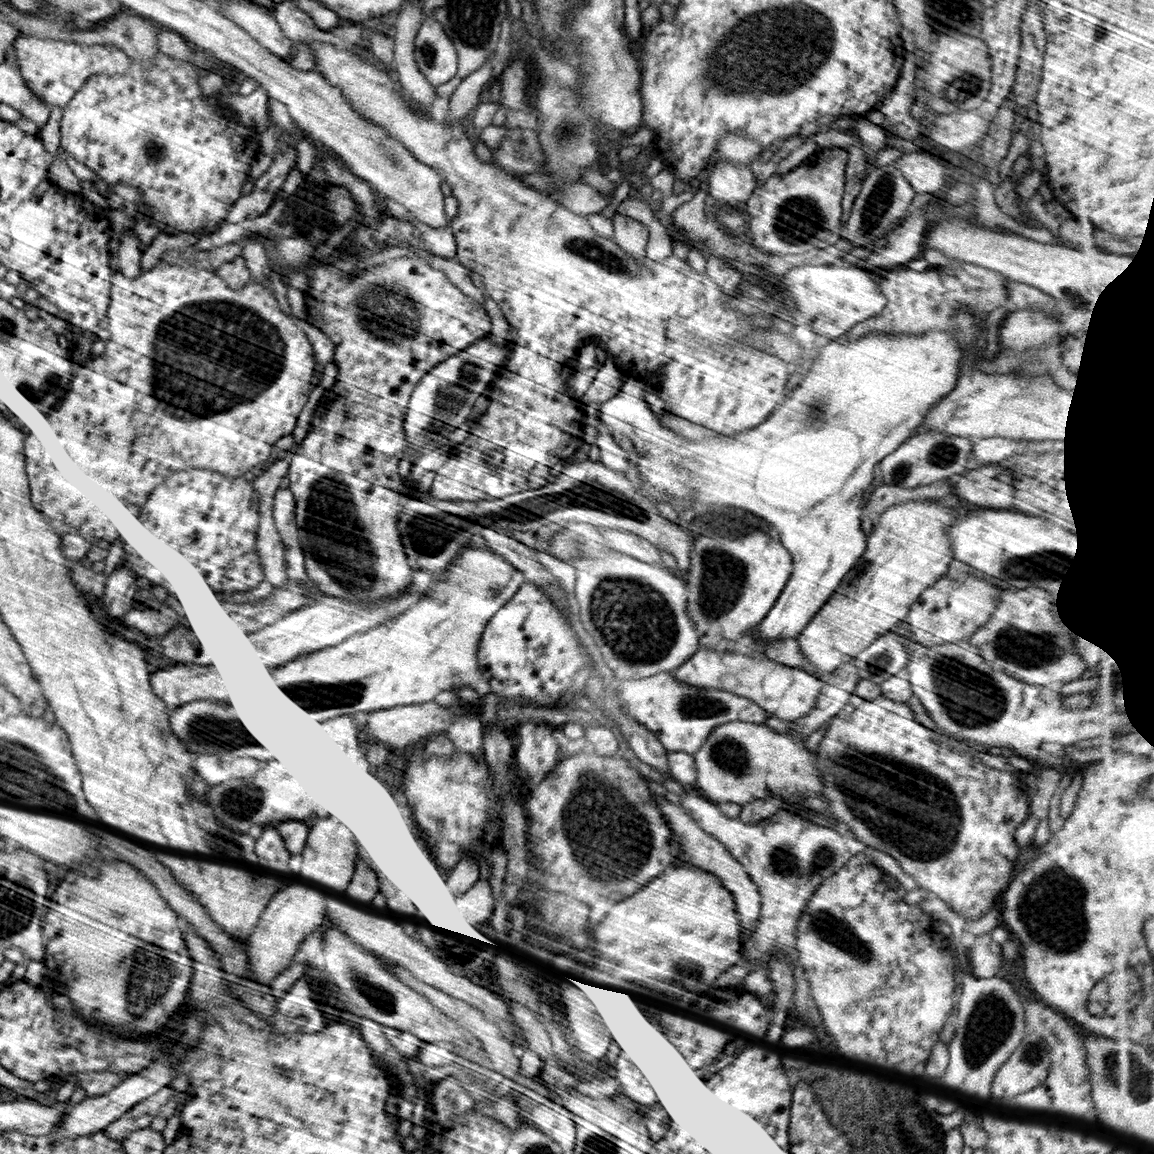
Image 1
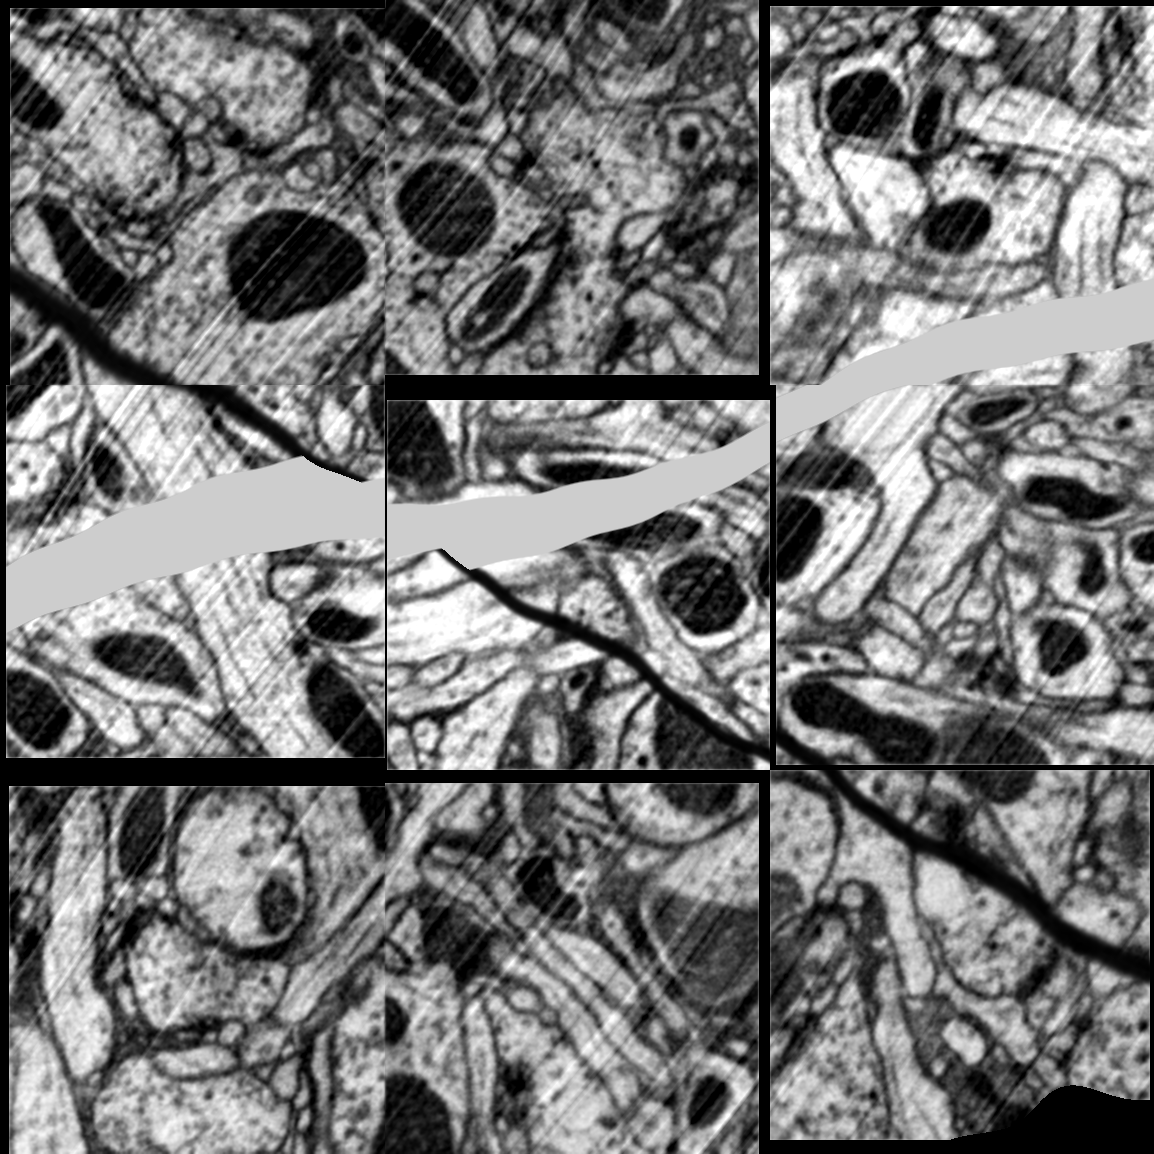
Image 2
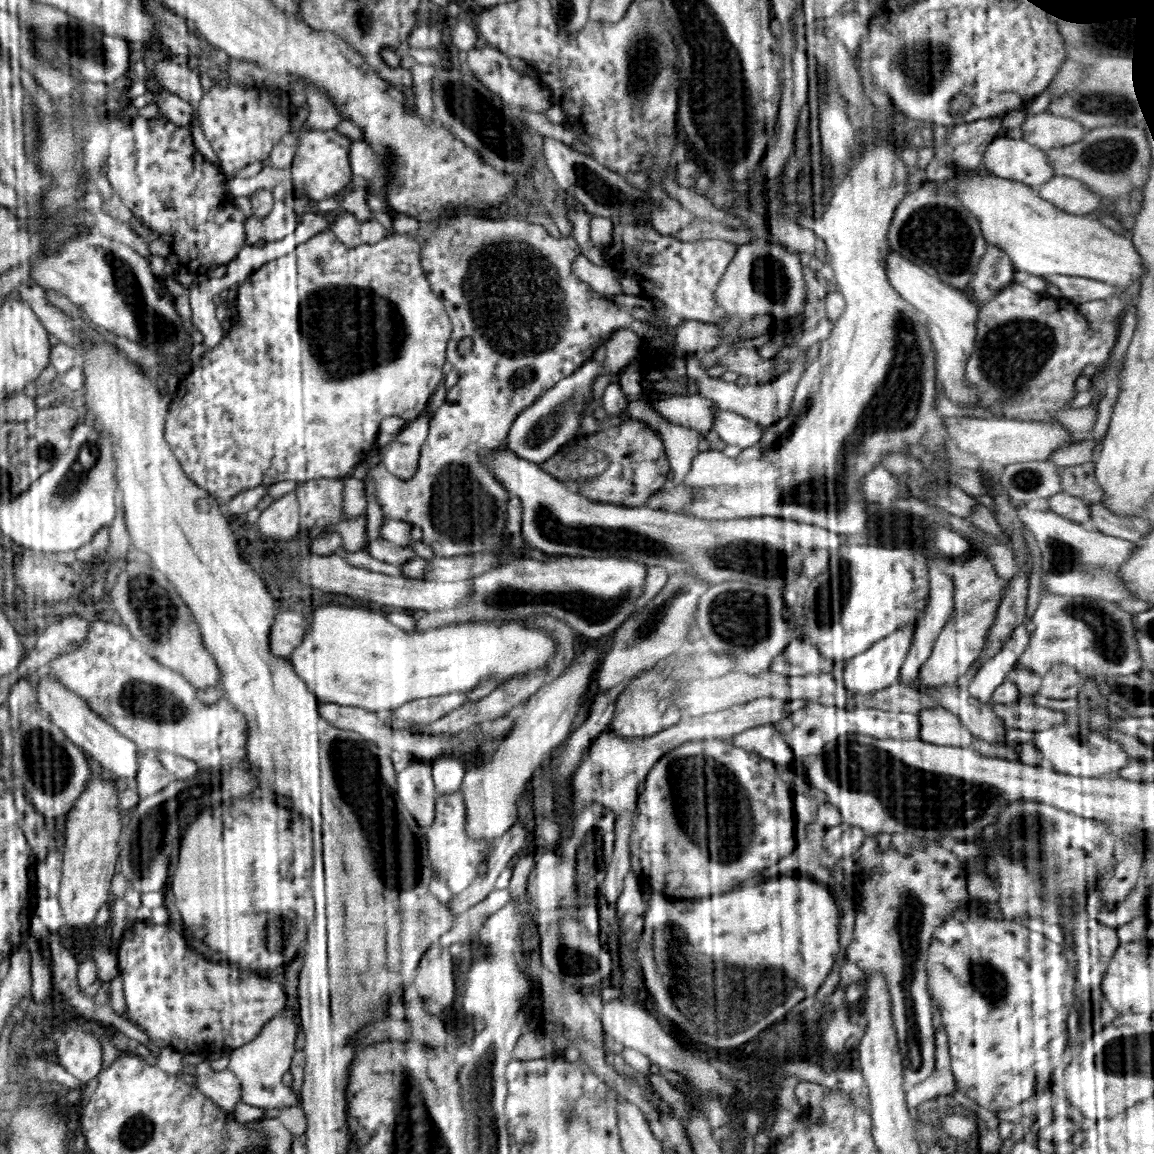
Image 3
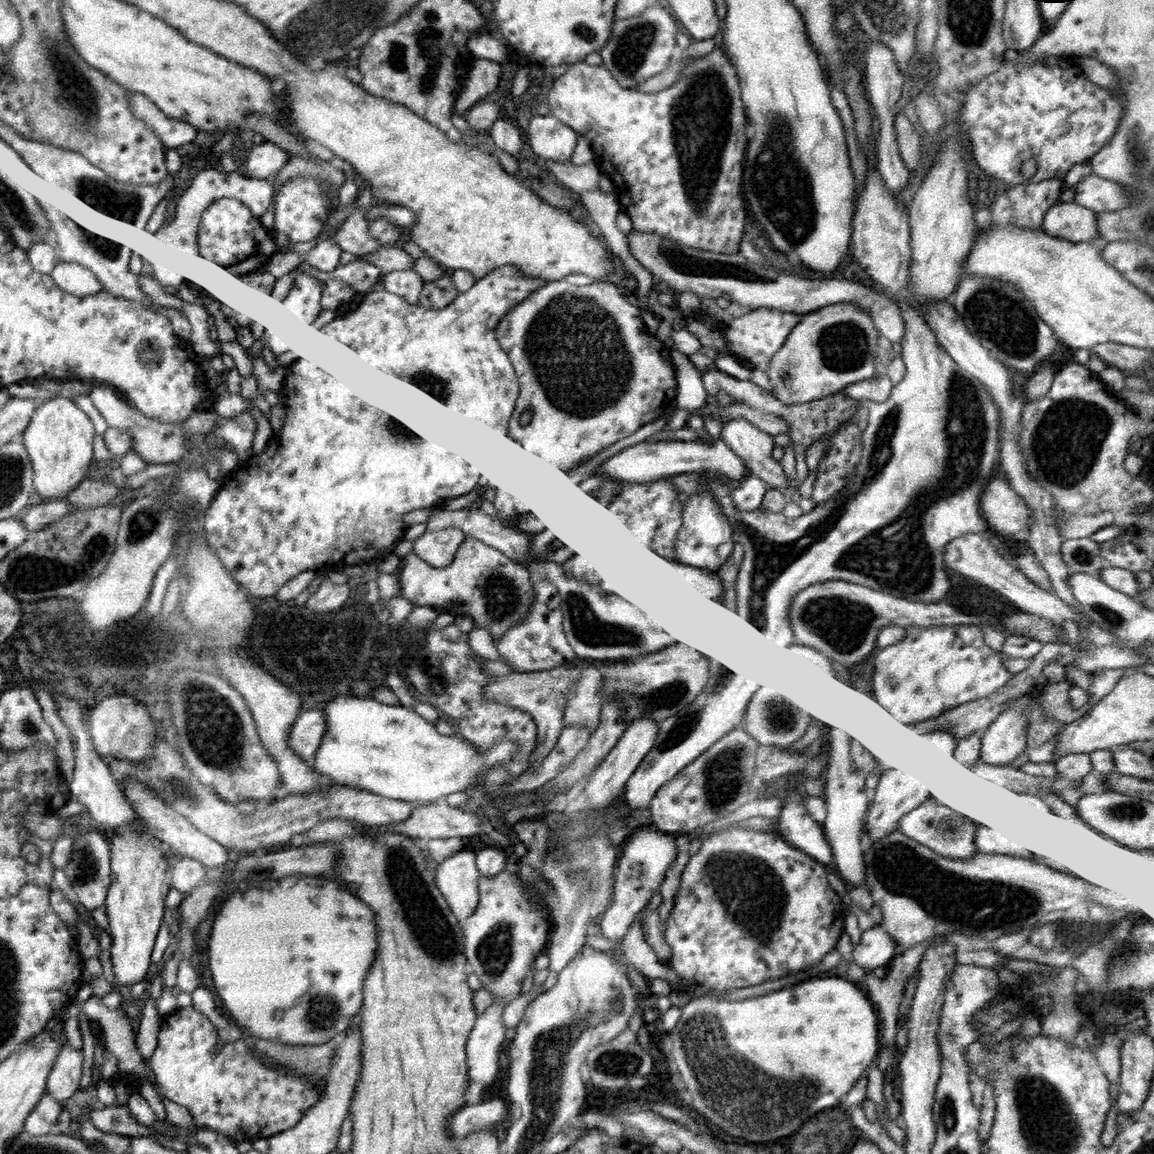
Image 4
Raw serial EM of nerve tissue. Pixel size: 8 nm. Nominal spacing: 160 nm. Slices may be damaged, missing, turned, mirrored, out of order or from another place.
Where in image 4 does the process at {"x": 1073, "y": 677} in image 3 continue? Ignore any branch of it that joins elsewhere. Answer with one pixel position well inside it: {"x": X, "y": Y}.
{"x": 1129, "y": 761}

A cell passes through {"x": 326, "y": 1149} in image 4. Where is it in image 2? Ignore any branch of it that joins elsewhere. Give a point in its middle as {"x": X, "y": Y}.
{"x": 261, "y": 1043}

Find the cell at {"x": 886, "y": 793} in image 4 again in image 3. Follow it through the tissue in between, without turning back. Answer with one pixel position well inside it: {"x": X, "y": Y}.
{"x": 879, "y": 667}

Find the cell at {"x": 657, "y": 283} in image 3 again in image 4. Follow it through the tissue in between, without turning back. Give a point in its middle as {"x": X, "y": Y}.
{"x": 753, "y": 340}

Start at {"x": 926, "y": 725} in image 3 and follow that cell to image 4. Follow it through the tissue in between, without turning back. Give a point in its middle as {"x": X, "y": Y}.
{"x": 989, "y": 839}

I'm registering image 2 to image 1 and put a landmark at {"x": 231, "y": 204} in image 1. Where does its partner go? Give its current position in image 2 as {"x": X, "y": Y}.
{"x": 305, "y": 128}

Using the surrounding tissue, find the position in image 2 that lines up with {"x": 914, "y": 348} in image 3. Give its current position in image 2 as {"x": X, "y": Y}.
{"x": 854, "y": 237}

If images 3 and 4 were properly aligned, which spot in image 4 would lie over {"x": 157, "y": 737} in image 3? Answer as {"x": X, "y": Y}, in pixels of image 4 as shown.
{"x": 193, "y": 830}

